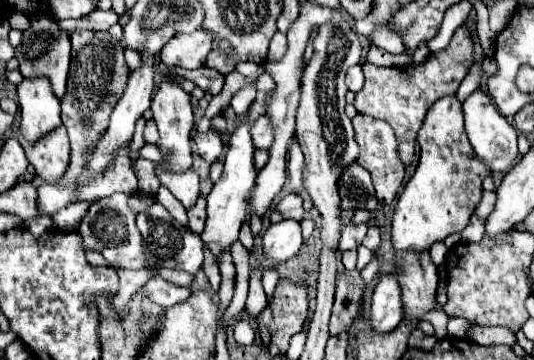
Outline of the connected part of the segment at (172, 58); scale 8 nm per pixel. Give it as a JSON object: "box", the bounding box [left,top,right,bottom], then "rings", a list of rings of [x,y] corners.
{"box":[160,29,212,69],"rings":[[[196,29],[194,33],[180,33],[172,37],[160,53],[160,59],[164,65],[178,65],[184,69],[198,69],[204,65],[206,55],[212,49],[212,37]]]}

